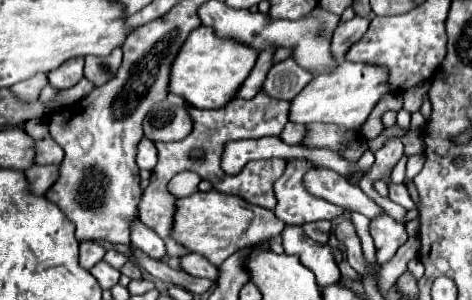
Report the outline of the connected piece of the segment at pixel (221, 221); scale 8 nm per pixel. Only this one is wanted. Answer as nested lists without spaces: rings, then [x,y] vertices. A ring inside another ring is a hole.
[[[217,190],[211,192],[195,192],[187,198],[177,200],[175,222],[171,230],[171,238],[187,248],[189,252],[205,256],[211,264],[221,266],[225,258],[235,254],[241,248],[249,248],[259,242],[267,242],[273,236],[279,236],[285,228],[285,222],[279,220],[273,210],[243,202],[243,198],[235,198],[231,194],[223,194]]]

